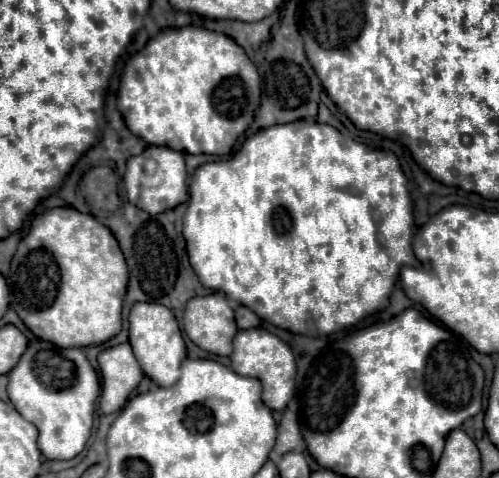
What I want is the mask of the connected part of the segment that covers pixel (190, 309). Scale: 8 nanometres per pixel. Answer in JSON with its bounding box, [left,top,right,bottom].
[184,293,238,355]

